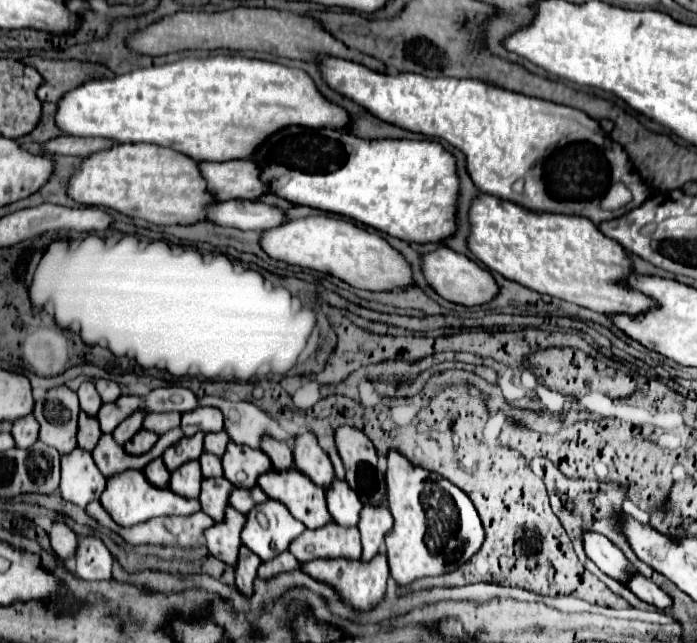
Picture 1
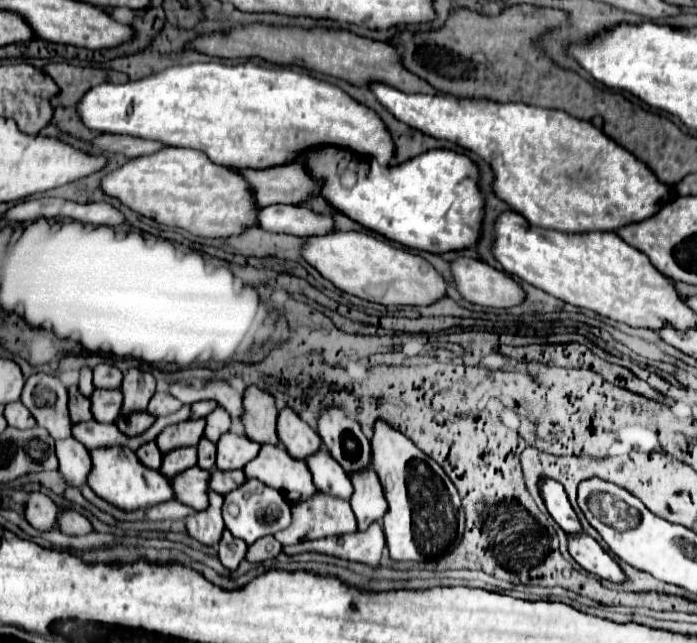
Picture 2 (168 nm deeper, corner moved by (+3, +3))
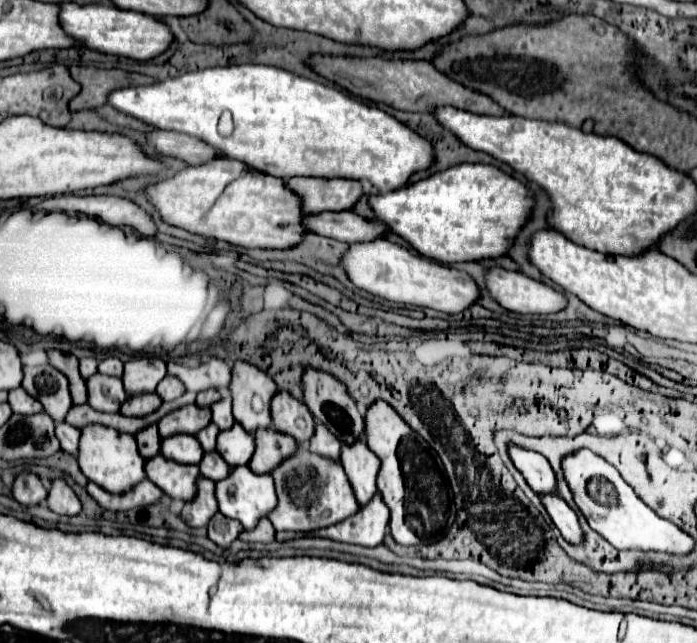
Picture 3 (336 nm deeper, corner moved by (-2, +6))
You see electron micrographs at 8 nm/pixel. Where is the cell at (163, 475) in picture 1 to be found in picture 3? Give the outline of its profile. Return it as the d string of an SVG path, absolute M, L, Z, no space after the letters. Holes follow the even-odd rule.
M150 425L144 431L140 431L136 435L136 441L138 441L138 451L140 451L140 455L144 459L152 459L152 457L156 457L160 453L162 439L158 435L158 427L156 425Z

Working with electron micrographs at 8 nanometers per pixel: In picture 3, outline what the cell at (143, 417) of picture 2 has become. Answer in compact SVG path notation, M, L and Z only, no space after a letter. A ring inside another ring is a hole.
M142 393L136 397L128 397L126 403L120 407L120 413L126 417L144 417L150 415L160 407L160 397L156 393Z

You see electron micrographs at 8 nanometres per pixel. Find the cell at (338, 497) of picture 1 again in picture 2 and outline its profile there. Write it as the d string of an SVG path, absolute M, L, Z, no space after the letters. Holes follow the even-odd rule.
M319 450L317 454L311 454L307 458L307 466L313 474L313 482L319 490L327 494L335 494L343 500L351 498L351 480L345 474L345 470L327 454L325 450Z

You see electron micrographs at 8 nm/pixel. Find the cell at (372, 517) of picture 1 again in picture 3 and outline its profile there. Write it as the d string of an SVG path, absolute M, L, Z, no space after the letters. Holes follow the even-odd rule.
M364 441L342 445L340 463L360 505L366 505L374 495L378 495L376 475L380 471L380 459L368 449Z

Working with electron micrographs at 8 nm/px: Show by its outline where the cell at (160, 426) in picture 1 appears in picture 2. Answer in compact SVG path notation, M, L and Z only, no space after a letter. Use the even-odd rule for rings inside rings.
M155 392L147 410L151 410L151 414L155 414L155 416L163 416L163 414L171 414L171 412L179 410L181 406L183 404L175 396L171 396L169 392Z

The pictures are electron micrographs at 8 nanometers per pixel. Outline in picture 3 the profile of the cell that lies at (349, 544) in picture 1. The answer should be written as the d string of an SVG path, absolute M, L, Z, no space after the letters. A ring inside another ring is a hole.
M298 447L296 455L284 461L272 473L272 477L276 483L278 507L268 515L268 519L272 521L276 531L298 531L298 533L316 531L322 527L336 525L356 515L356 509L360 509L342 465L322 459L320 455L314 455L308 449Z

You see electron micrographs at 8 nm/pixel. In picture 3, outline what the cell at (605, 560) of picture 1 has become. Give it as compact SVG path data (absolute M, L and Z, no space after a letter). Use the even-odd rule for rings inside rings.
M512 445L510 447L510 457L512 457L516 469L524 475L526 483L532 487L534 493L538 493L538 495L558 493L556 475L552 471L548 459L544 459L544 455Z

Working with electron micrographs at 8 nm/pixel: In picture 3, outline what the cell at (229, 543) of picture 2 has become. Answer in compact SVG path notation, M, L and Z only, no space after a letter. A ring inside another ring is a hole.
M216 513L212 517L212 521L208 523L208 539L212 539L222 549L228 549L238 539L240 531L242 531L240 523L236 523L234 519L228 519L220 513Z

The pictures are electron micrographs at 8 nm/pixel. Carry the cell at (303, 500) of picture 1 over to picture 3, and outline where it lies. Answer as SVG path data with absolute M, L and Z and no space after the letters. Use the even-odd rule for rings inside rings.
M258 429L254 433L256 451L248 463L248 467L256 475L270 475L280 463L296 455L298 443L280 431L274 429Z

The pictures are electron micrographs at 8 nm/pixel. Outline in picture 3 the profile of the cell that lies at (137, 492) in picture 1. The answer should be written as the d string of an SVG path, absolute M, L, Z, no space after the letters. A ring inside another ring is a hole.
M92 425L92 427L82 429L78 463L80 463L82 473L90 481L94 481L96 485L100 485L106 491L112 491L114 495L124 495L132 487L136 487L136 483L146 479L146 471L144 471L146 461L140 457L136 449L136 439L128 433L120 433L110 427Z

